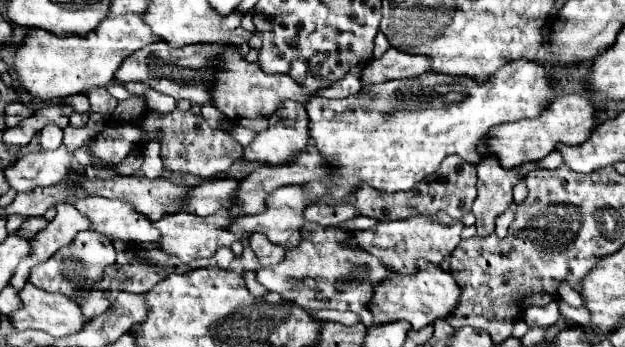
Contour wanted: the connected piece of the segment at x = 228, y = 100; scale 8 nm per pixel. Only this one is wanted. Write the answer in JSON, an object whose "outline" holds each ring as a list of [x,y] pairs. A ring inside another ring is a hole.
{"outline":[[[227,46],[225,56],[219,60],[219,72],[215,74],[213,88],[211,88],[211,100],[213,106],[219,108],[229,120],[239,118],[253,118],[253,116],[271,116],[273,112],[273,100],[277,100],[277,92],[281,102],[283,100],[297,100],[307,102],[315,92],[297,84],[291,76],[285,74],[265,74],[257,64],[247,62],[233,46]]]}

